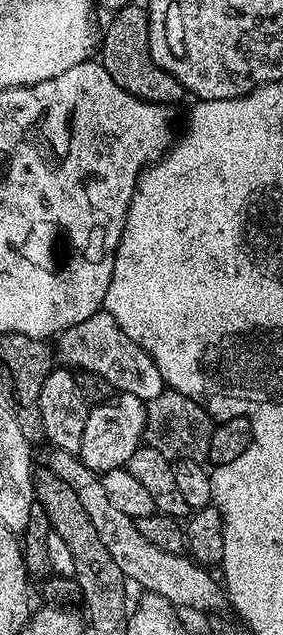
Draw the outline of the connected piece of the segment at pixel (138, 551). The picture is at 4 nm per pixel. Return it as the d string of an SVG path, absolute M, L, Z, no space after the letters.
M58 449L50 452L52 455L45 459L46 466L51 468L54 475L59 477L65 485L69 485L69 489L73 489L73 493L77 493L77 501L81 501L85 513L89 513L89 521L93 521L93 525L97 528L97 534L101 537L105 549L109 549L109 557L113 557L113 561L117 565L117 569L121 569L121 573L132 584L140 583L144 588L144 592L160 595L165 597L165 601L169 601L172 607L182 609L188 607L191 611L215 611L211 613L219 613L224 606L228 606L229 600L227 592L221 586L220 580L210 575L206 566L200 565L194 559L186 554L178 555L177 553L165 553L165 549L161 549L157 545L153 545L149 541L145 541L145 537L141 537L141 529L137 529L134 519L130 519L125 513L121 513L117 509L113 509L113 505L109 501L109 496L105 494L103 488L103 480L96 472L91 471L83 464L83 460L73 451L61 451Z

